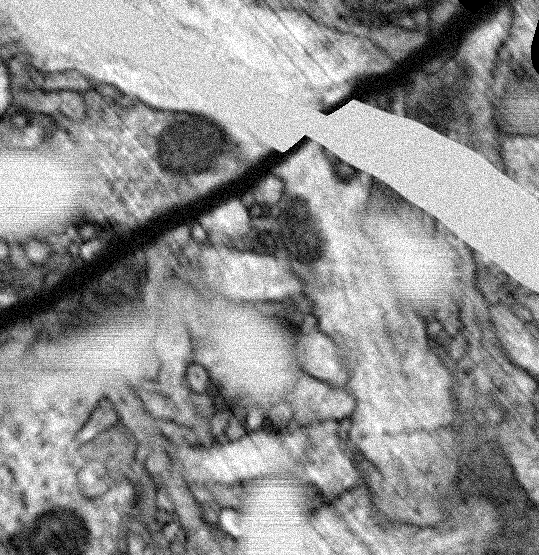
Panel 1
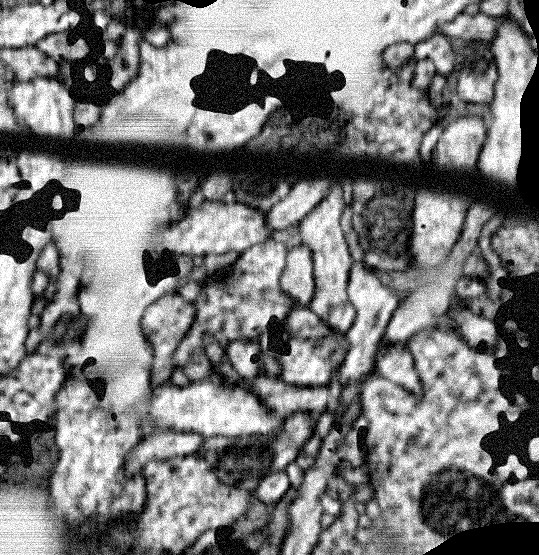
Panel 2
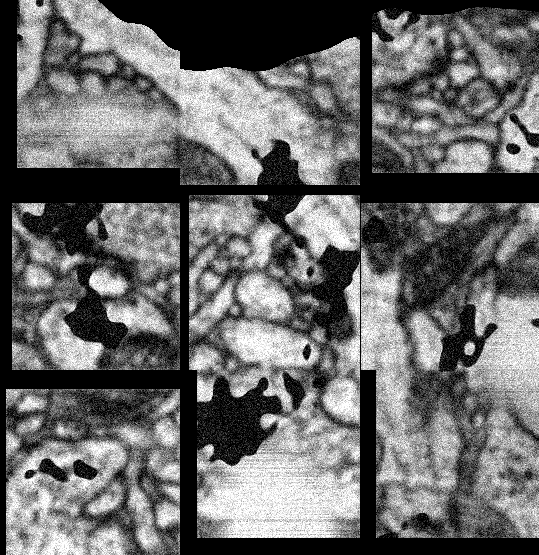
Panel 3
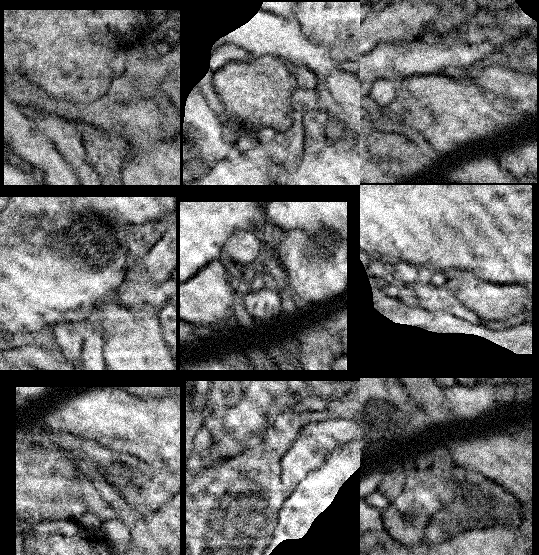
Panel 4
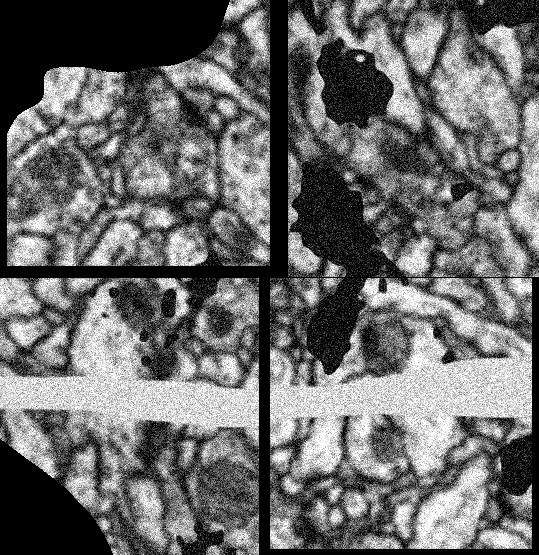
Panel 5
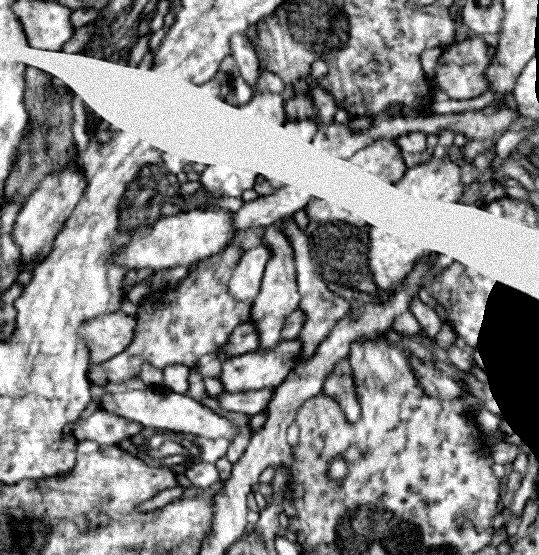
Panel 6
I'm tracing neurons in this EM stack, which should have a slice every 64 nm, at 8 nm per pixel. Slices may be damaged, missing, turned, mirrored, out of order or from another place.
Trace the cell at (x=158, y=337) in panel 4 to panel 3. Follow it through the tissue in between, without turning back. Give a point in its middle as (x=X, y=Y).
(x=465, y=163)

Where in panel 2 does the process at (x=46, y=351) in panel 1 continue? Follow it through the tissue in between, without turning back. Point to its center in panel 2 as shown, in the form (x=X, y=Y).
(x=468, y=288)

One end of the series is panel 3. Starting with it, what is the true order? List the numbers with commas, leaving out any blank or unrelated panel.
3, 1, 6, 2, 4, 5

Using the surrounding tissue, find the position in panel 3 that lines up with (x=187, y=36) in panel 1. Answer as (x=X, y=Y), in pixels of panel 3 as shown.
(x=180, y=97)

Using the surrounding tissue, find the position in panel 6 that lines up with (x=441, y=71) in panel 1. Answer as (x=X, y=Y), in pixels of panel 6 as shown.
(x=38, y=75)

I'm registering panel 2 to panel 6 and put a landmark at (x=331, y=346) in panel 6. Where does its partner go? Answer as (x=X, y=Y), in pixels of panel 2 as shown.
(x=387, y=339)

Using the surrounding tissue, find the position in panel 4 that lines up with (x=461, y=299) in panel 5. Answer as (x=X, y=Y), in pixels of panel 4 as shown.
(x=55, y=146)

